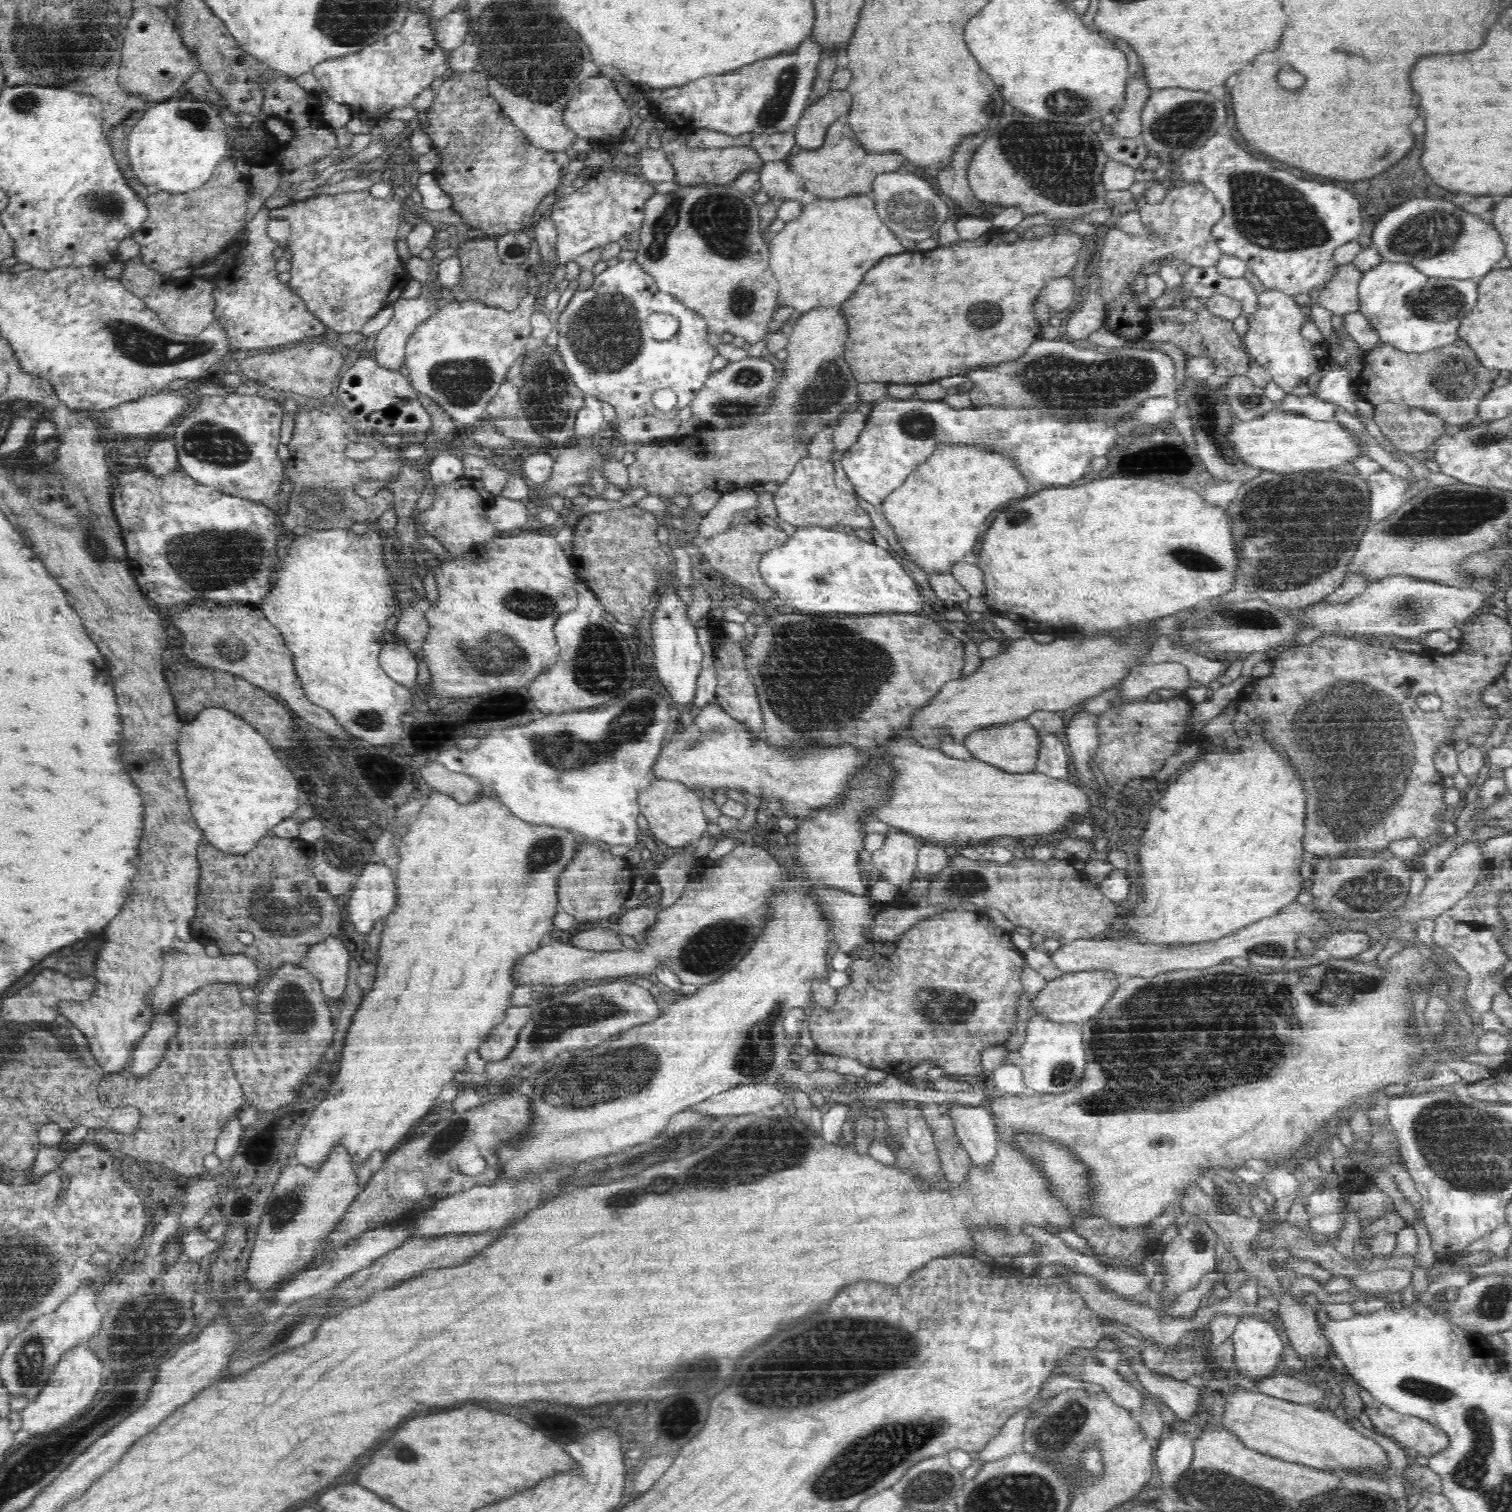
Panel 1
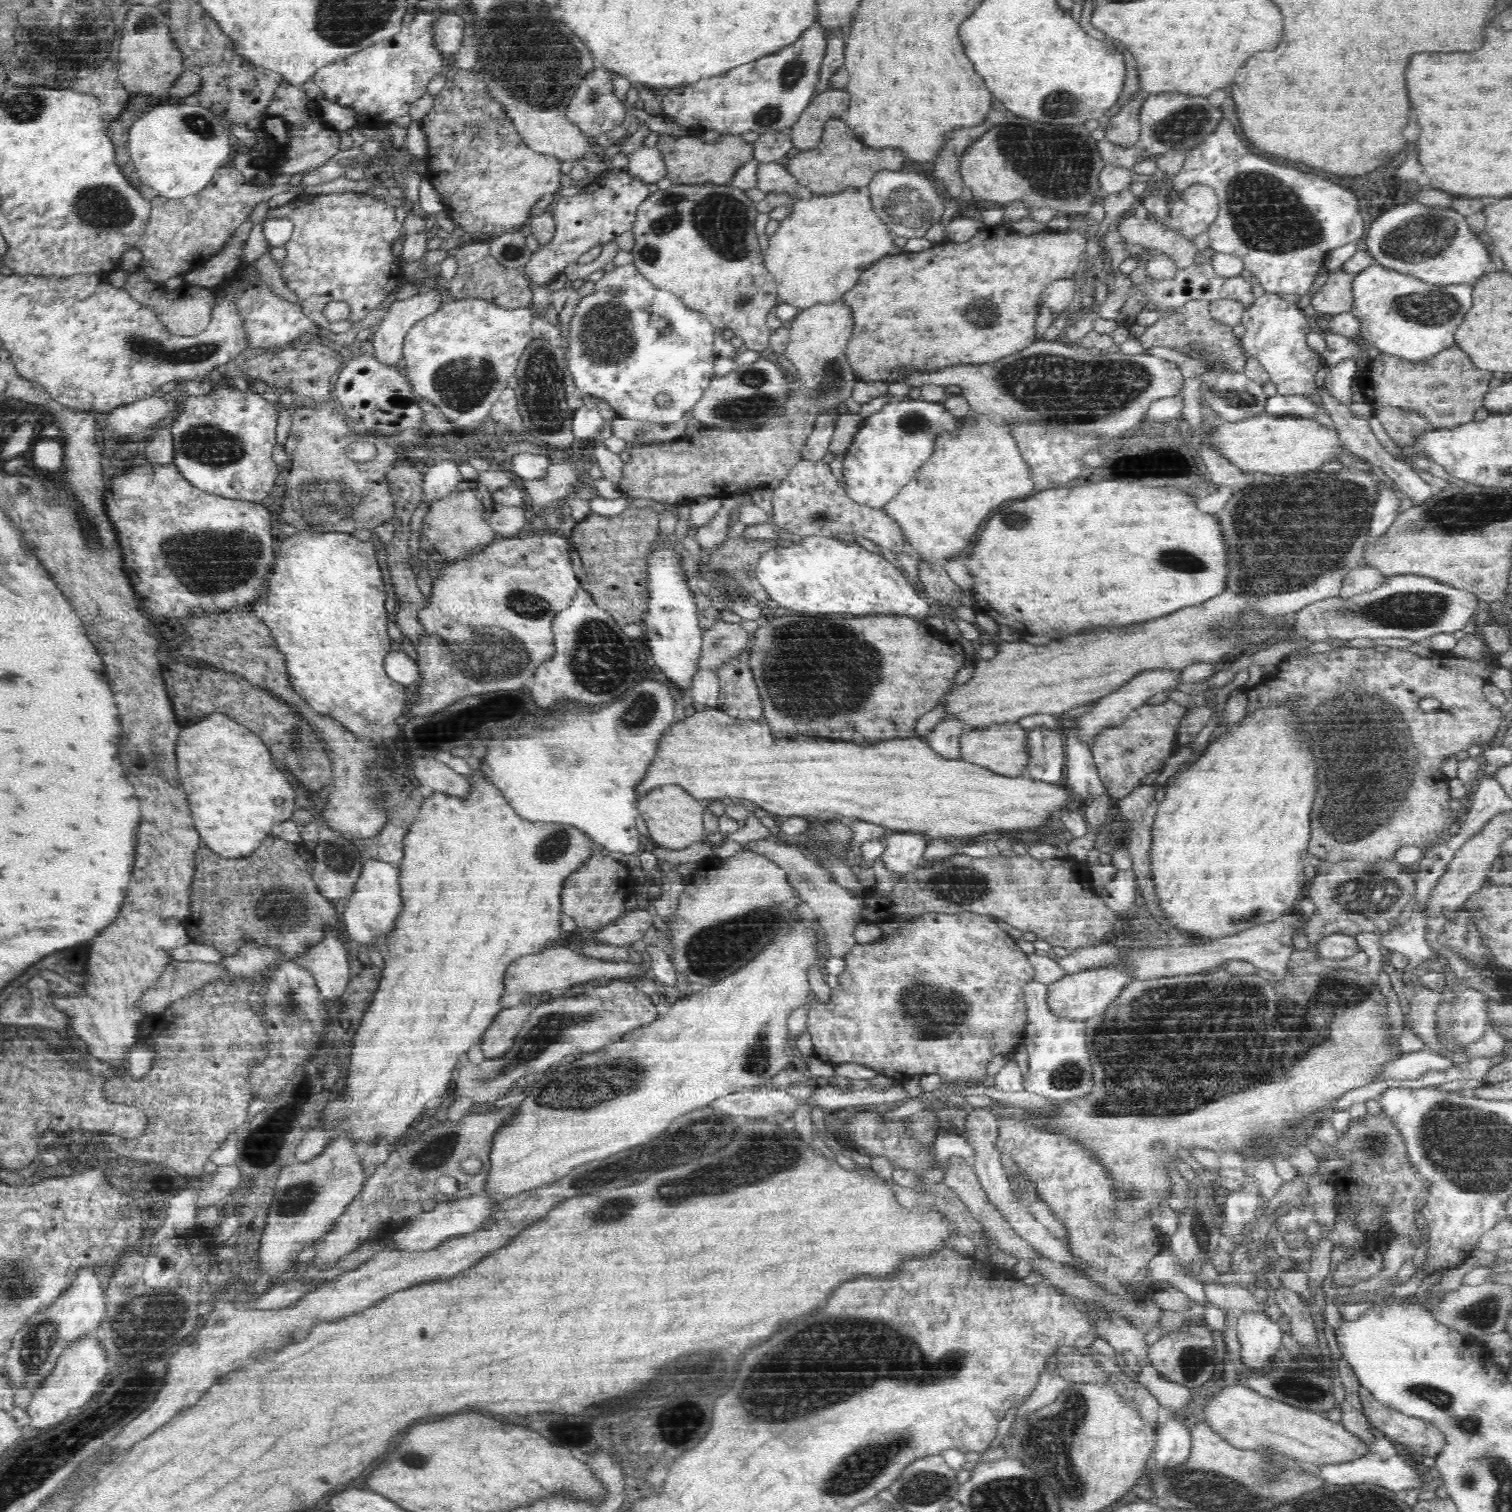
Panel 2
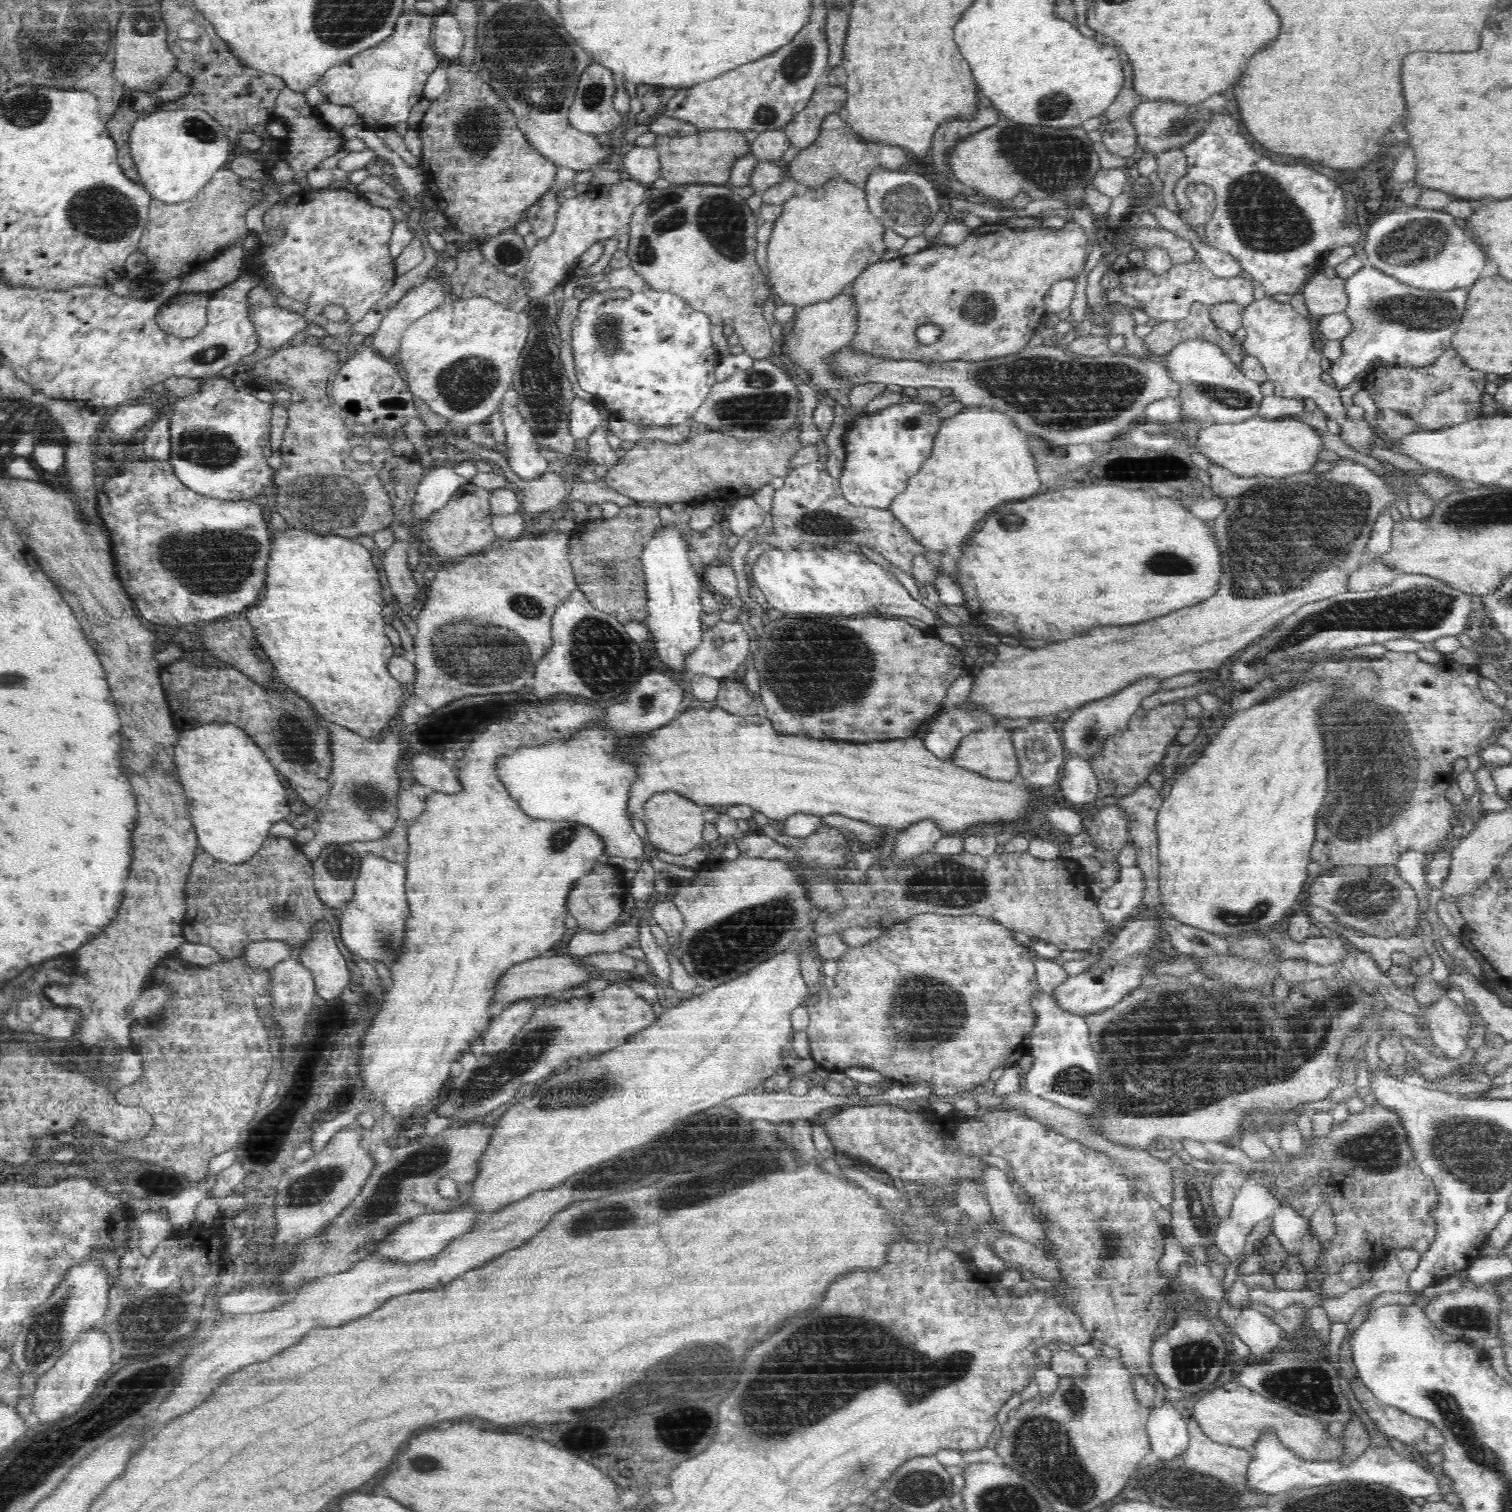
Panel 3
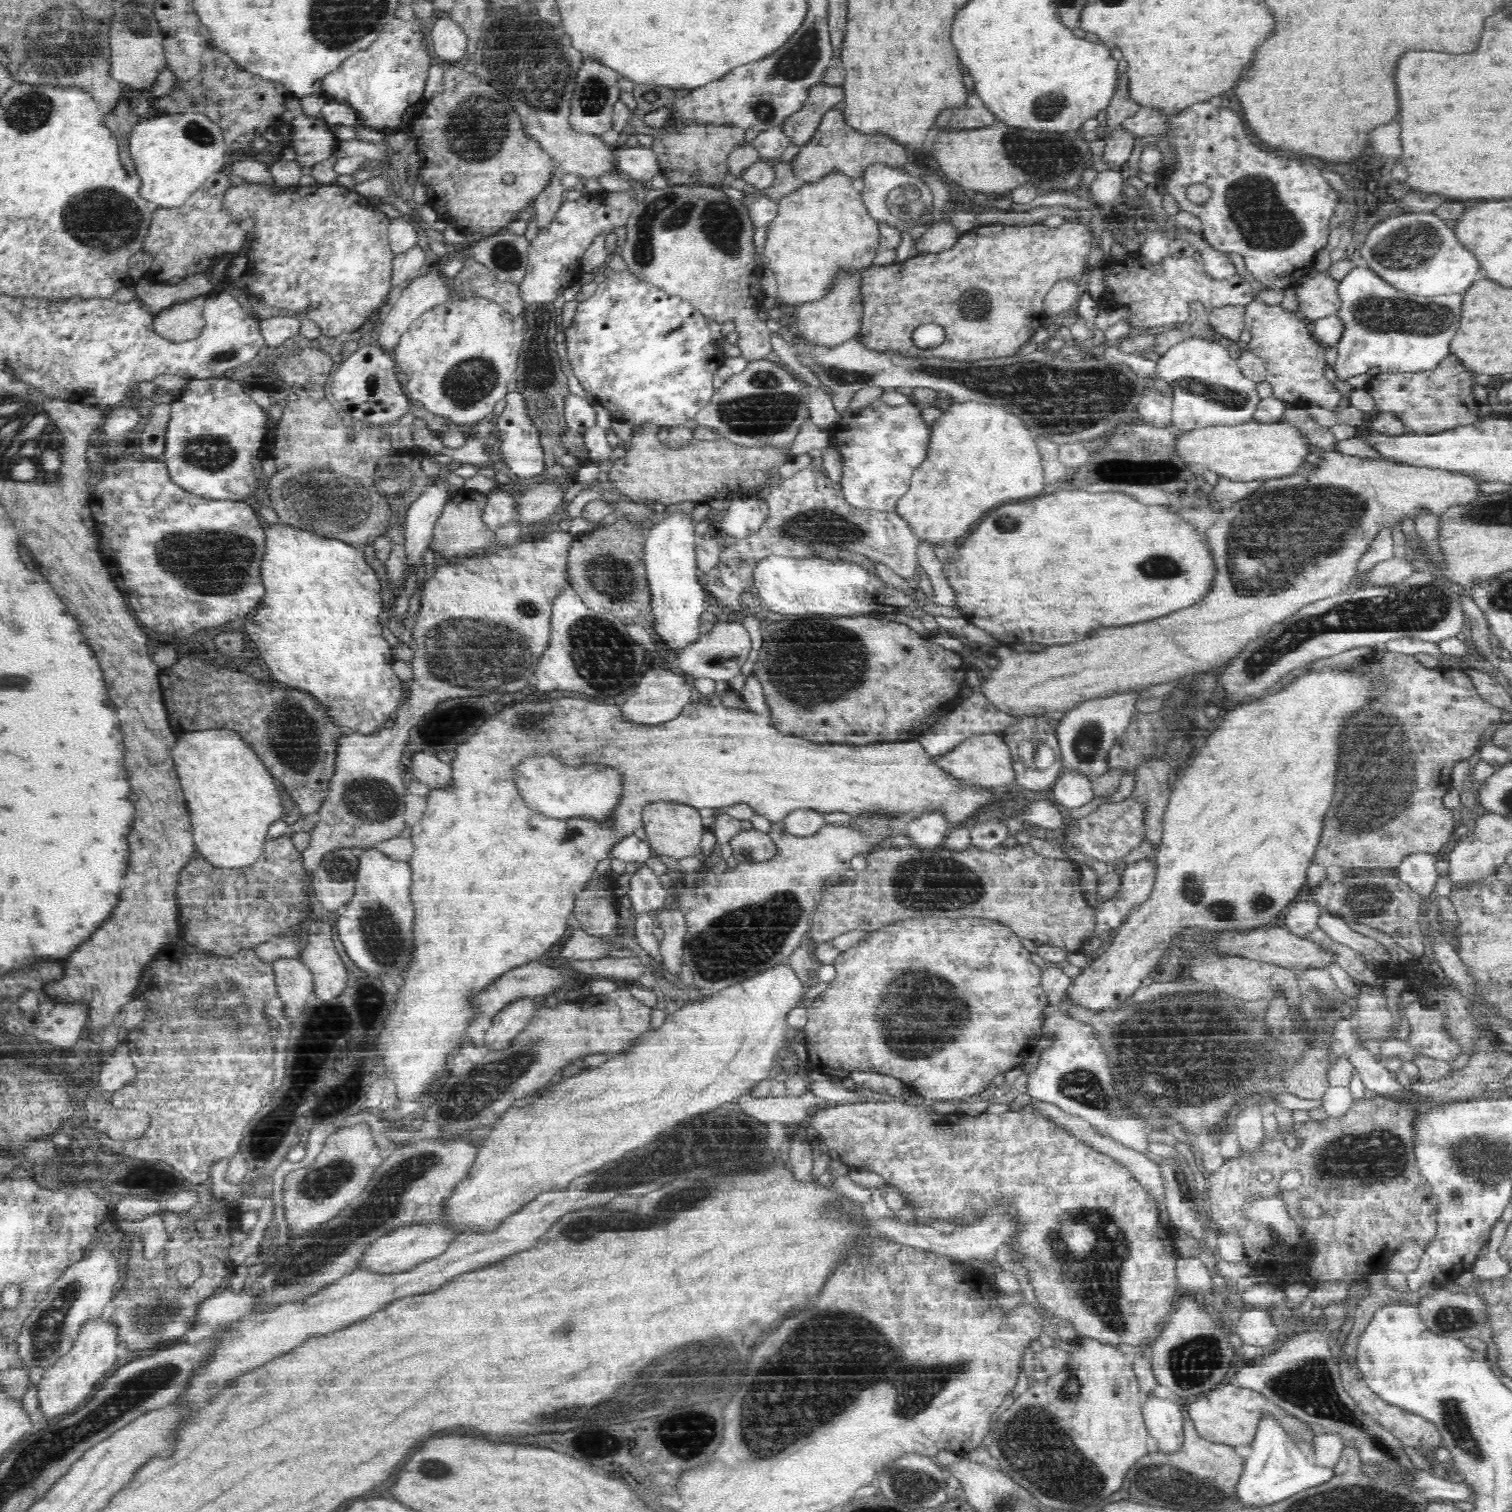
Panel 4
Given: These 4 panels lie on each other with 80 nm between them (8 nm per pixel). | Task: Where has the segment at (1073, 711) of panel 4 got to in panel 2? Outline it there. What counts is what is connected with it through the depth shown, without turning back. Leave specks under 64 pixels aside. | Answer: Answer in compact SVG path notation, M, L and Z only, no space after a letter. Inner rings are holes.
M1172 667L1154 668L1139 671L1127 684L1112 692L1109 696L1103 697L1089 713L1082 715L1077 722L1080 722L1080 731L1084 735L1084 739L1093 739L1097 736L1100 730L1108 727L1109 724L1120 723L1132 710L1138 706L1147 703L1148 699L1156 694L1167 692L1170 690L1181 690L1185 688L1182 681L1182 669Z

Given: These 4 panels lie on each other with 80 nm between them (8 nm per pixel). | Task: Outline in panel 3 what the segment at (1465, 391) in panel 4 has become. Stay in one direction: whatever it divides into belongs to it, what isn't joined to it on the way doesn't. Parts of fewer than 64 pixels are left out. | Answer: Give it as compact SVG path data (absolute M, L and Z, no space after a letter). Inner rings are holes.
M1450 347L1432 362L1420 366L1398 364L1397 362L1387 362L1386 360L1376 362L1368 374L1361 379L1362 388L1372 397L1379 409L1392 408L1402 413L1410 415L1420 423L1424 430L1443 429L1453 427L1457 424L1478 418L1480 416L1480 406L1484 404L1484 394L1486 394L1486 376L1488 372L1482 370L1472 370L1460 353Z

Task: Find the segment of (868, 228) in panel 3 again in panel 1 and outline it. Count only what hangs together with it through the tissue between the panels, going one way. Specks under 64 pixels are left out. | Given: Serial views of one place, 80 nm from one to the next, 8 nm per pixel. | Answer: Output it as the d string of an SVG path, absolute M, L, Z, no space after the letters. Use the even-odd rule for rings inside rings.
M869 195L842 200L815 200L804 206L798 220L786 223L769 246L772 252L769 264L779 284L782 304L794 308L795 317L816 310L834 311L843 302L855 298L855 292L863 282L862 278L868 268L874 268L874 264L882 259L906 251L900 239L884 225L876 211L875 202Z

